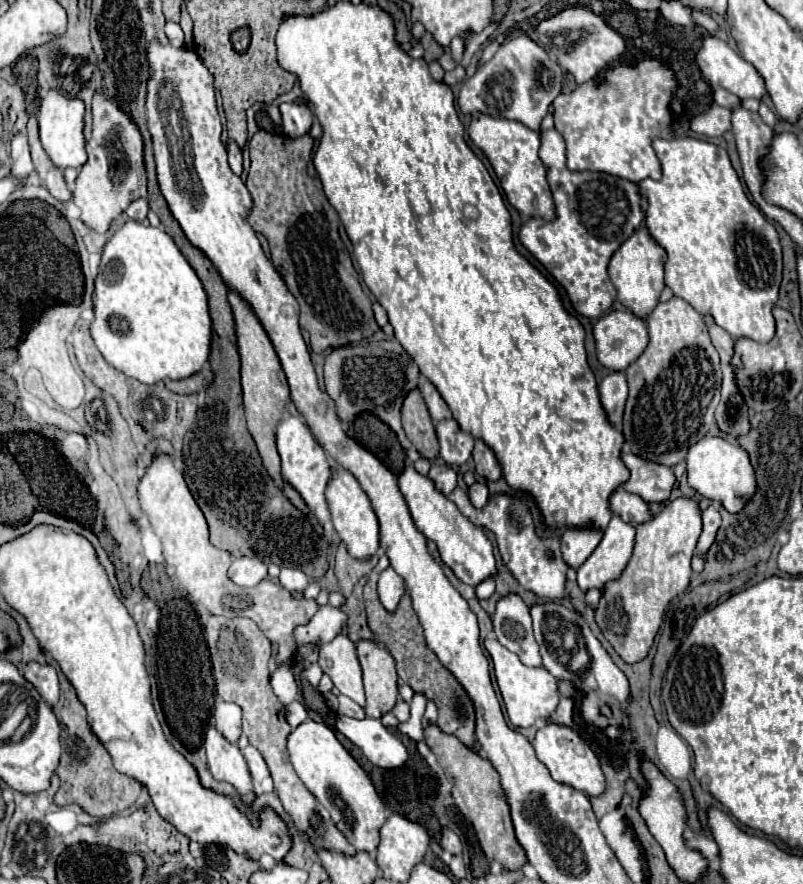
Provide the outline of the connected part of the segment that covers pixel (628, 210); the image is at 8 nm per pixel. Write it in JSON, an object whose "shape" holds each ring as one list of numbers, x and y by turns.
{"shape":[[555,128,539,130,539,136,539,158,545,164,547,180,551,182,555,218,529,218,519,230,519,240,565,288,577,314,585,318,599,318,615,300,615,288,607,276,607,264,615,250,643,222,645,200,639,196,637,184,629,180,603,172,569,170,565,140]]}

